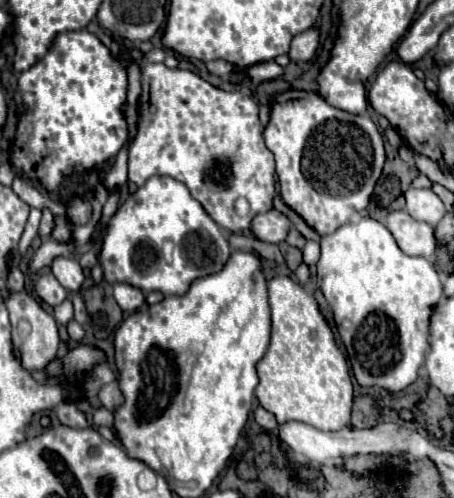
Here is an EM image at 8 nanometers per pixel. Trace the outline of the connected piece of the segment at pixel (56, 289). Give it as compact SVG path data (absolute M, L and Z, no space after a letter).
M49 272L49 274L43 274L43 276L37 280L35 290L37 290L39 298L41 298L43 302L47 302L49 306L59 306L59 304L61 304L63 300L67 300L67 296L69 296L69 292L67 292L63 286L59 286L57 278L55 278L51 272Z

